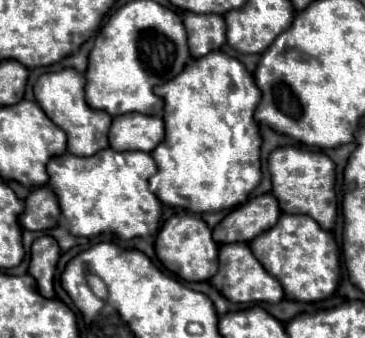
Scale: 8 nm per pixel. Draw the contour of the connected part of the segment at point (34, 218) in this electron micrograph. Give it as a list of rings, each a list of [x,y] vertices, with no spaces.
[[[40,187],[34,189],[26,199],[26,209],[20,217],[20,223],[28,231],[46,231],[58,227],[60,207],[52,189]]]

